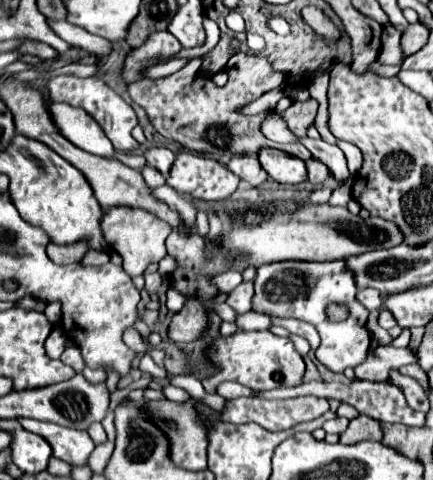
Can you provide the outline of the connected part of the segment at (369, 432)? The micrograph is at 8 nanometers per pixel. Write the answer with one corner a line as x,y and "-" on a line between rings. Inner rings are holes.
356,416
340,436
342,444
358,444
362,440
382,440
382,424
370,416

